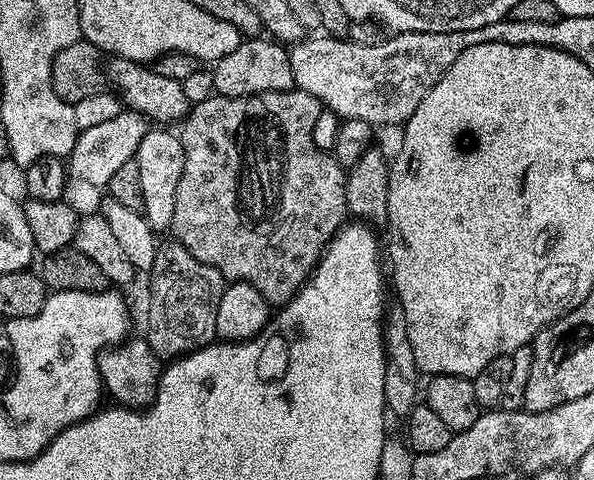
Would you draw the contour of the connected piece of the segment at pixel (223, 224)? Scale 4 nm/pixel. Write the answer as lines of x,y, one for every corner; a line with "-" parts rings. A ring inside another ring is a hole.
296,87
287,89
283,93
256,93
254,97
214,95
205,101
196,102
190,108
188,117
179,129
185,158
183,159
183,175
179,179
179,191
175,195
172,236
183,247
187,247
187,251
191,251
191,255
195,255
199,263
207,263
207,267
215,267
215,271
219,271
226,282
242,281
255,287
255,291
259,291
259,295
263,295
263,299
273,307
287,304
300,291
302,285
313,276
313,268
317,266
318,261
325,254
326,247
350,216
345,190
346,170
332,152
315,147
313,138
315,119
319,119
322,108
321,102

